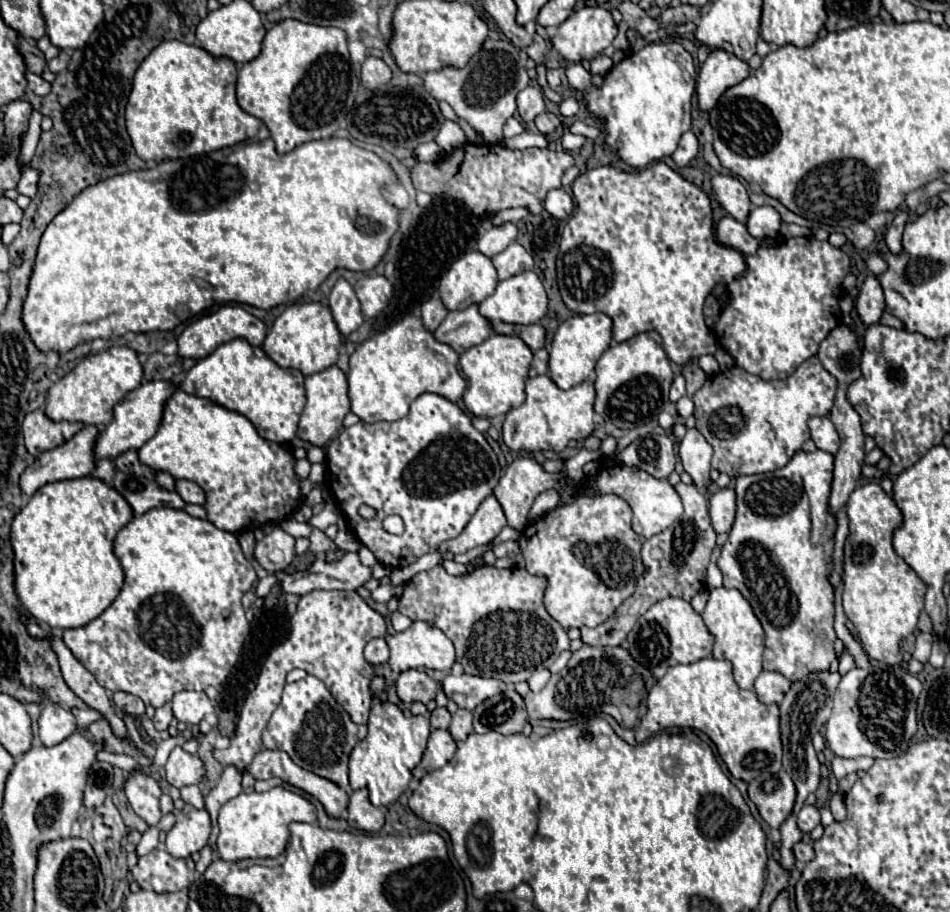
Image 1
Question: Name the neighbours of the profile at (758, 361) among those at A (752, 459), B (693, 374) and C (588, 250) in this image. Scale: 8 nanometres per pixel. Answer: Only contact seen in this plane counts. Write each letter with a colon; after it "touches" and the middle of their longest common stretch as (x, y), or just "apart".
A: touches (773, 380)
B: apart
C: touches (739, 275)

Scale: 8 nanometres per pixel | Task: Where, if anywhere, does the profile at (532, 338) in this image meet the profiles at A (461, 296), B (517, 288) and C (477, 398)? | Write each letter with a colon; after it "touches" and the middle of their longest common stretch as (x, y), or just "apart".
A: apart
B: touches (515, 323)
C: touches (516, 336)

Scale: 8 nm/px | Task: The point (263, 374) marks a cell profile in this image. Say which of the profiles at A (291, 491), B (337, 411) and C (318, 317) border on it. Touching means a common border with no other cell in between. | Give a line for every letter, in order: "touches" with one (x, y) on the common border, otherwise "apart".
A: touches (237, 412)
B: touches (303, 407)
C: touches (278, 364)

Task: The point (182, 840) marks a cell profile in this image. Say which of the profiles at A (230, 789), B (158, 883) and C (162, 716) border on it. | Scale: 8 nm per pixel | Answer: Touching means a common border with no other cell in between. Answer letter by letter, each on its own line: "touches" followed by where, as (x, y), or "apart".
A: touches (211, 823)
B: touches (174, 856)
C: apart

